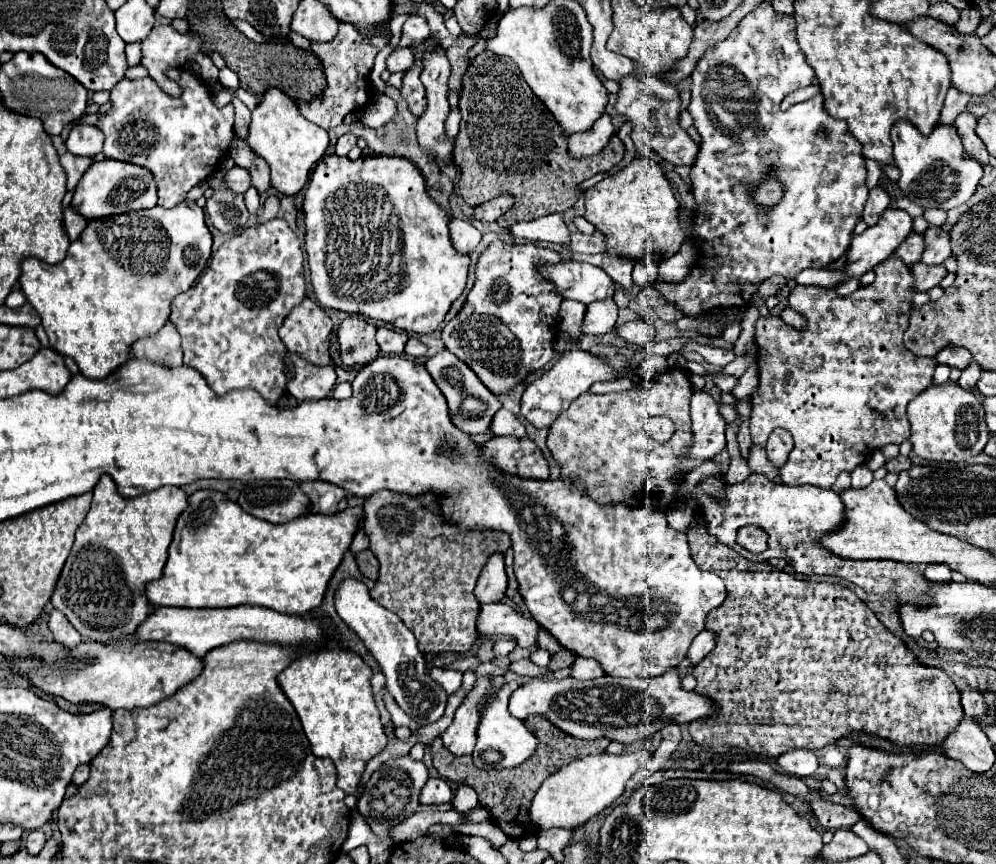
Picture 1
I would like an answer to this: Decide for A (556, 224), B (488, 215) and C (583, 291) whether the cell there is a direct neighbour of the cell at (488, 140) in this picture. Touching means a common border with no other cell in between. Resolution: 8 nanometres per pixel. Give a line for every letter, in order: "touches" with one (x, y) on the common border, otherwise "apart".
A: touches (534, 219)
B: touches (501, 193)
C: apart

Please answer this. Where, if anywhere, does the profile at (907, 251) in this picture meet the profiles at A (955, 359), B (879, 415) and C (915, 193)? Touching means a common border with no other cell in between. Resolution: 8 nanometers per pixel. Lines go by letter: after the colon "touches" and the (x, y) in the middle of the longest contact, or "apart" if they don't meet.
A: apart
B: touches (901, 261)
C: apart

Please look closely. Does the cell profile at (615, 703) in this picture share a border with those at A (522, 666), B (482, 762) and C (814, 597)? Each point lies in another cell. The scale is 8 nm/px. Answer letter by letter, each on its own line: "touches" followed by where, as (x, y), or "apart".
A: touches (534, 677)
B: touches (508, 706)
C: touches (709, 703)

